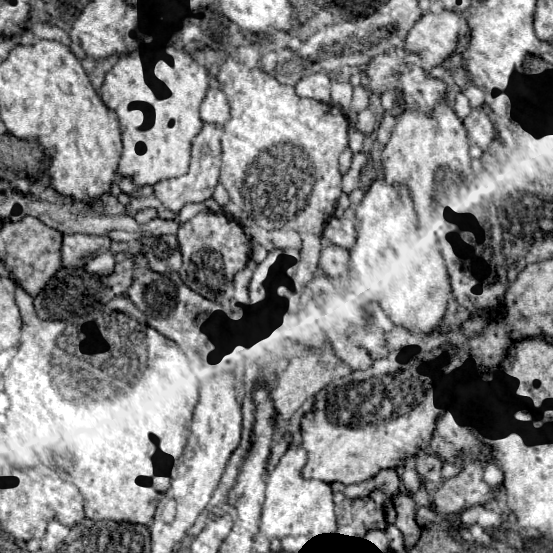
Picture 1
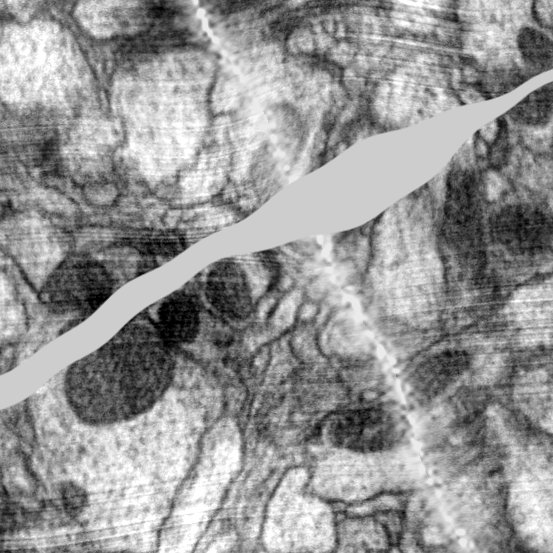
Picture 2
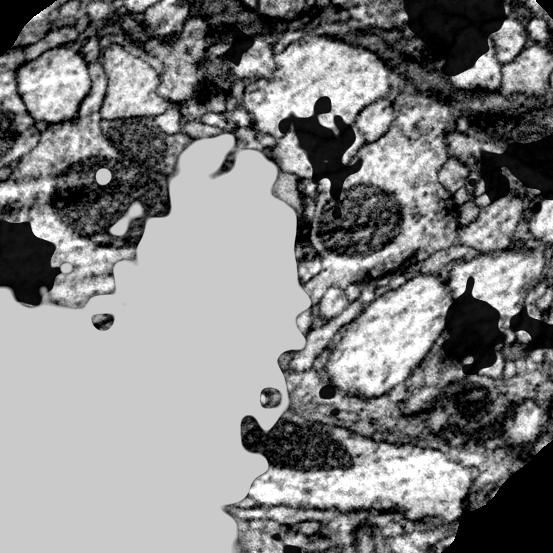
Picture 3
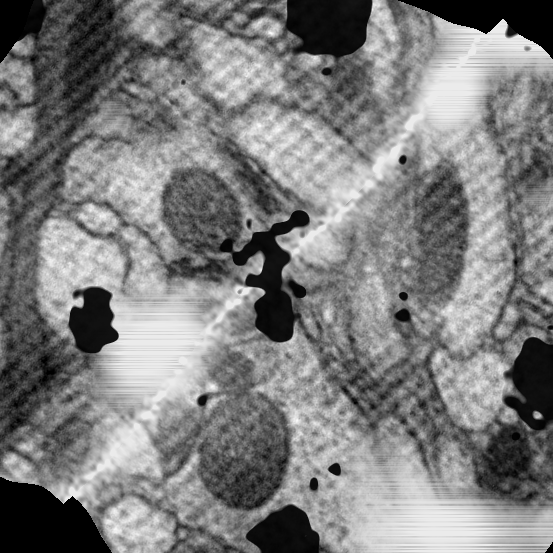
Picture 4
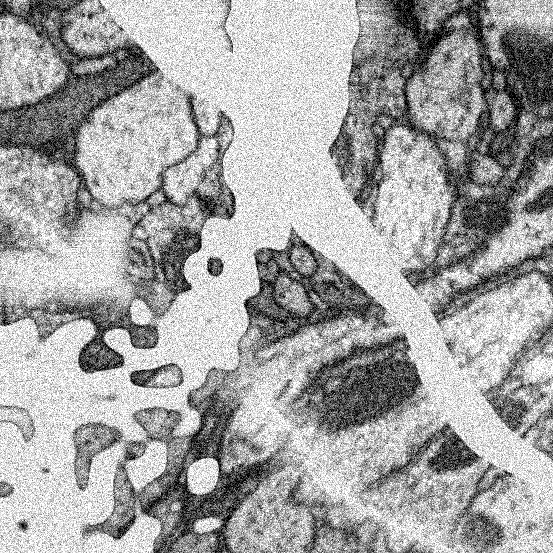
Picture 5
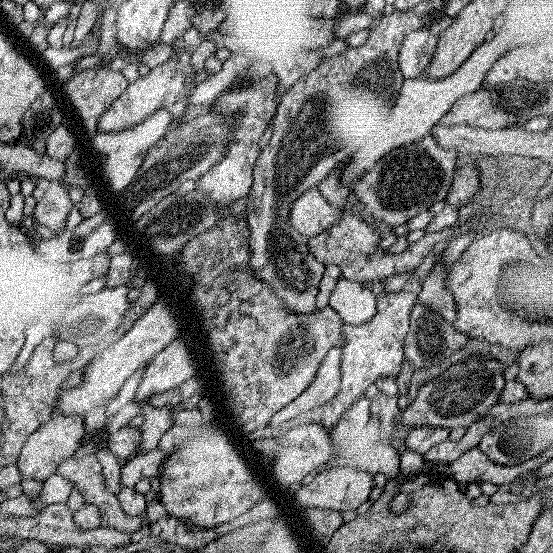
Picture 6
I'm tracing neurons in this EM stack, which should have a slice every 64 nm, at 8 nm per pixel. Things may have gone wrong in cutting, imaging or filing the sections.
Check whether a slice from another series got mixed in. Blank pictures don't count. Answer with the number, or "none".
6

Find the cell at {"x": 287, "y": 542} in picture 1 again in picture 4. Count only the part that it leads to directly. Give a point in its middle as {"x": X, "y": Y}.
{"x": 509, "y": 416}

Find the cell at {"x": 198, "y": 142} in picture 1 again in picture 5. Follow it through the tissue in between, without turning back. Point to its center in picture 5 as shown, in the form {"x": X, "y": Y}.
{"x": 183, "y": 180}

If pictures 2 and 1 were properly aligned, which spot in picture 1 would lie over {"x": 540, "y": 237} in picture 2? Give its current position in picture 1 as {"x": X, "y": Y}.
{"x": 541, "y": 223}

